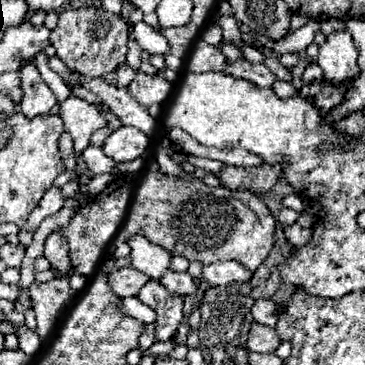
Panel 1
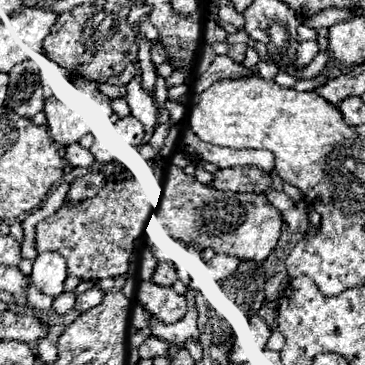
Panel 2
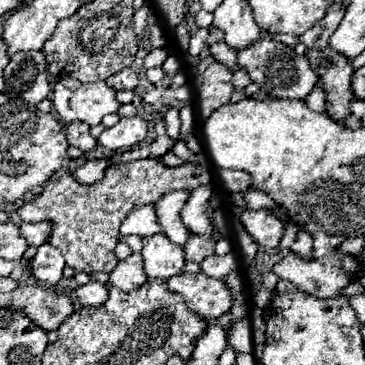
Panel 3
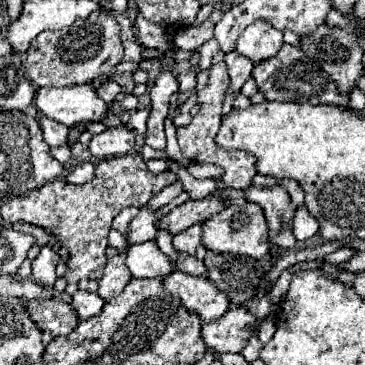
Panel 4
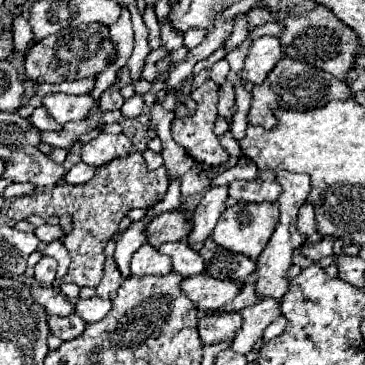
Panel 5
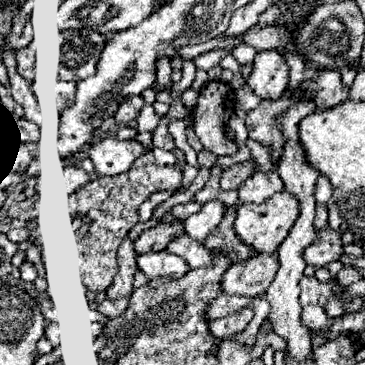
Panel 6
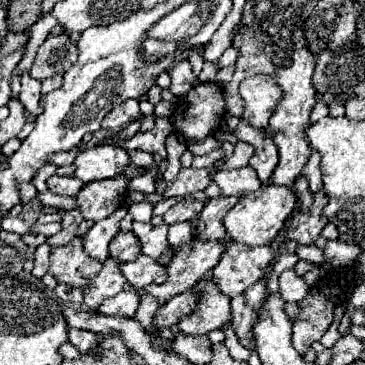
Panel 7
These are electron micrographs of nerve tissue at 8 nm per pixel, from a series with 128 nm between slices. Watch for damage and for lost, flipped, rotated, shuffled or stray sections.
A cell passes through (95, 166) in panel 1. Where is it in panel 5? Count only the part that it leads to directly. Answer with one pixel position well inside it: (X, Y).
(41, 119)

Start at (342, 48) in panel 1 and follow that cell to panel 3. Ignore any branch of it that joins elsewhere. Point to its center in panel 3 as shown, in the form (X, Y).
(363, 18)

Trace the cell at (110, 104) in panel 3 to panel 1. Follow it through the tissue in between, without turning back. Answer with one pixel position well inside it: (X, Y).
(83, 119)

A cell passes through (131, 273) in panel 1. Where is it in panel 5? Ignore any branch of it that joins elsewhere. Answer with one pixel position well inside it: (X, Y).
(109, 286)

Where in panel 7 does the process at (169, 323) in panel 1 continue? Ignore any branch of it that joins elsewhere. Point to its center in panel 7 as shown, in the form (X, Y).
(242, 266)

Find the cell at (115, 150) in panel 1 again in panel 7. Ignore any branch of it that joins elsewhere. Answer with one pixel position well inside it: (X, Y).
(98, 163)

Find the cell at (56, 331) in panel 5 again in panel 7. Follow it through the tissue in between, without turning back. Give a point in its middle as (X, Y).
(86, 343)

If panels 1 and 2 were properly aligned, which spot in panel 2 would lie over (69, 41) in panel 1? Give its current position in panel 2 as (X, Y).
(67, 35)

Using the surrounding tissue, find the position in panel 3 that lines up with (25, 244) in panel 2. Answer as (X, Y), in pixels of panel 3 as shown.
(28, 236)

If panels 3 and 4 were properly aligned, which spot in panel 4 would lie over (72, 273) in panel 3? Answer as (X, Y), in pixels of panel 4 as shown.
(64, 276)

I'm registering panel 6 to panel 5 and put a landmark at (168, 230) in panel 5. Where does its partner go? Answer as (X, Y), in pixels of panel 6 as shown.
(183, 229)

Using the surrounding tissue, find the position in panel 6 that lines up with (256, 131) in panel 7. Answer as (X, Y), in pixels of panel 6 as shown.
(263, 131)

